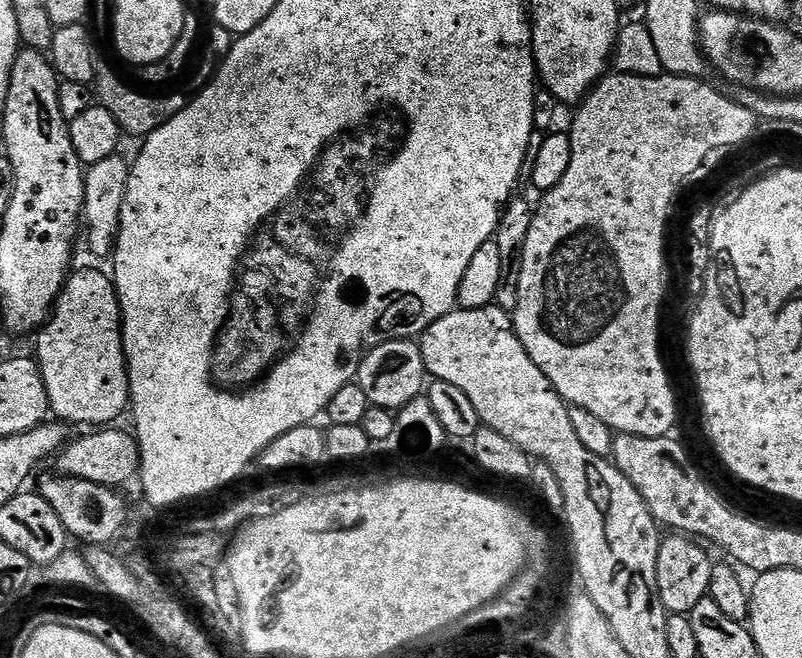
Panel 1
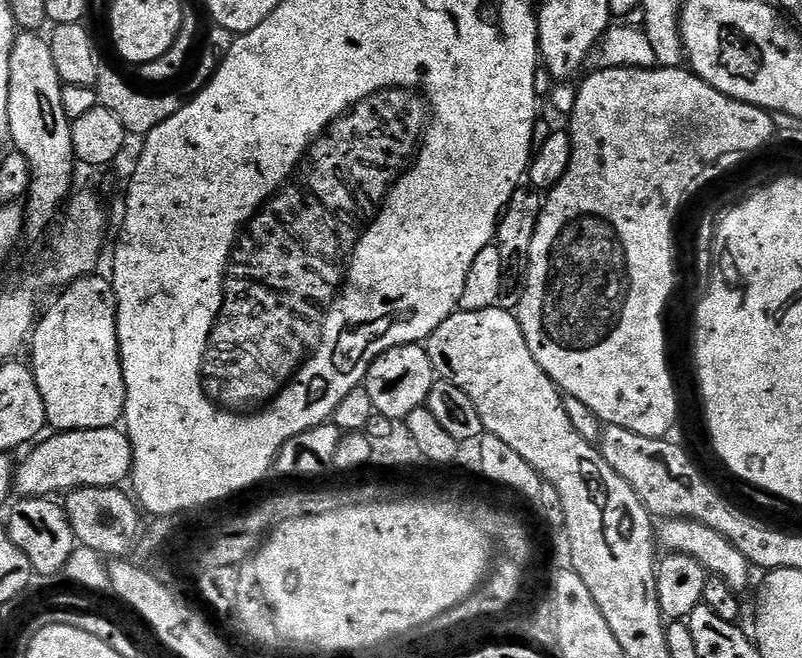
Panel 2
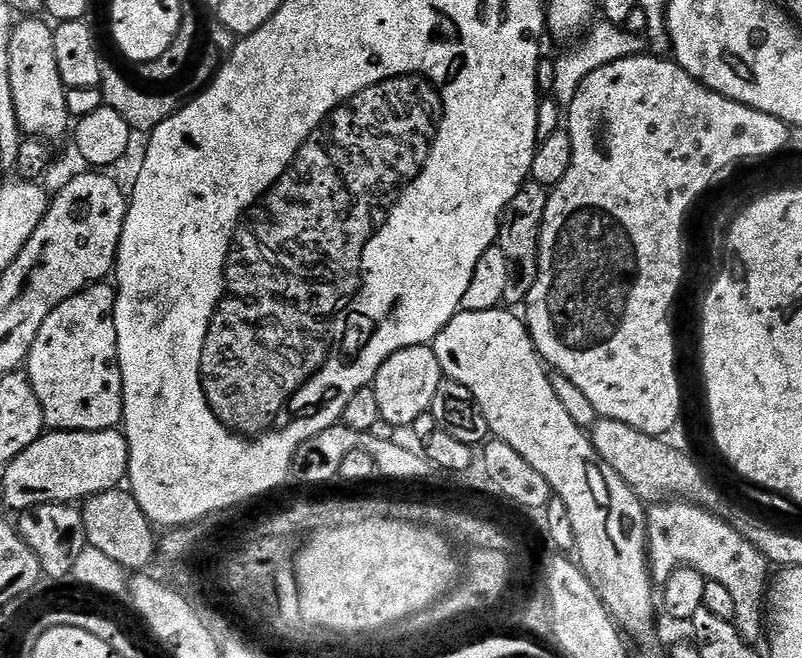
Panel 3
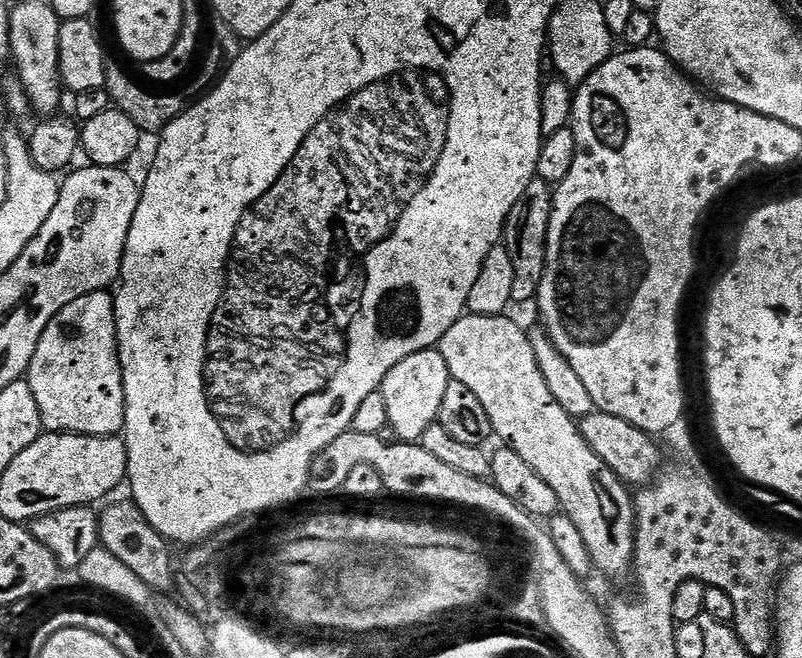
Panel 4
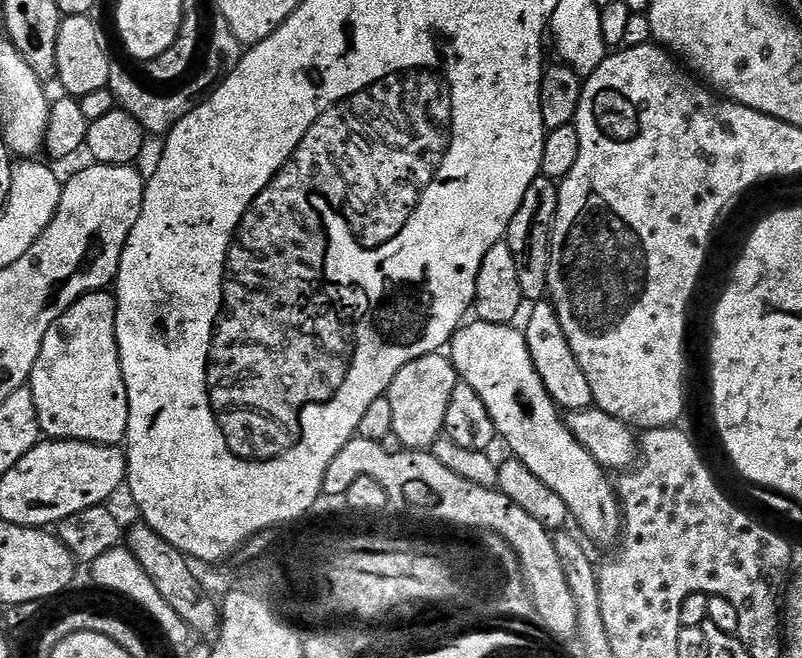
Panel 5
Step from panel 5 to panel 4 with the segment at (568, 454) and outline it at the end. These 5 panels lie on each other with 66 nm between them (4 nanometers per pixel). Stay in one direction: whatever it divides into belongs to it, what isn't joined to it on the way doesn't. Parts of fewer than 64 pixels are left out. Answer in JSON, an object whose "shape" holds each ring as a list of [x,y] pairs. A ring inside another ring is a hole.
{"shape":[[[465,314],[456,320],[454,326],[450,326],[450,330],[446,330],[446,334],[438,345],[442,358],[446,358],[448,375],[451,379],[462,382],[462,386],[468,387],[478,397],[478,402],[482,402],[482,407],[486,410],[486,418],[490,418],[493,433],[497,437],[501,436],[504,439],[501,441],[507,447],[513,448],[522,458],[522,462],[526,462],[526,466],[530,466],[530,470],[534,470],[534,474],[538,474],[538,478],[542,478],[546,482],[546,486],[550,486],[550,490],[554,490],[554,494],[558,494],[560,511],[568,515],[570,522],[574,522],[574,526],[578,526],[578,531],[582,533],[582,542],[586,542],[586,550],[592,555],[595,571],[597,573],[599,571],[605,572],[608,576],[620,576],[624,571],[629,571],[632,568],[632,552],[636,549],[636,512],[633,493],[629,491],[624,481],[617,478],[614,470],[610,470],[610,466],[606,466],[606,462],[602,462],[602,458],[595,456],[590,450],[590,446],[586,446],[586,438],[582,438],[579,423],[574,417],[566,414],[566,410],[562,410],[562,406],[558,406],[558,402],[554,402],[554,394],[550,394],[550,389],[546,387],[546,378],[542,378],[542,370],[538,370],[538,358],[534,358],[534,346],[530,346],[528,332],[525,329],[520,329],[510,317],[511,315],[508,314],[503,316]]]}

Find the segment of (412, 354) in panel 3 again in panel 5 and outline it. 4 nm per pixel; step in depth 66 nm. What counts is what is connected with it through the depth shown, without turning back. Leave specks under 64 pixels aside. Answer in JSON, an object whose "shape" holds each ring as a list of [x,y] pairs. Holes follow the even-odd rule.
{"shape":[[[429,354],[414,358],[390,382],[386,393],[394,418],[392,432],[401,446],[408,450],[428,450],[441,437],[446,422],[446,406],[450,406],[450,394],[458,383],[456,367],[444,354]]]}

